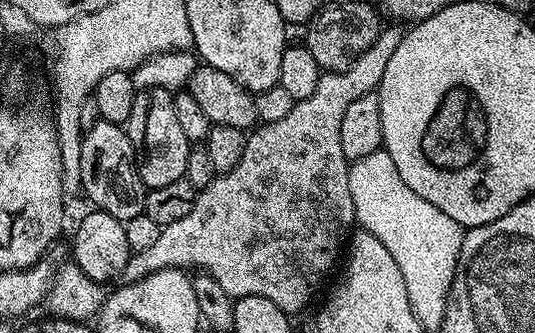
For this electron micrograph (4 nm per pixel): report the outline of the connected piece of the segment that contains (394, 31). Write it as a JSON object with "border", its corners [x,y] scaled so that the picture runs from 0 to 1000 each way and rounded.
{"border":[[[723,75],[703,132],[695,132],[695,144],[688,144],[673,180],[665,180],[649,210],[604,219],[591,276],[551,306],[538,348],[484,375],[462,411],[449,492],[372,568],[363,631],[351,637],[344,661],[329,661],[329,673],[303,682],[284,745],[249,754],[226,844],[252,847],[301,811],[364,811],[404,829],[404,844],[434,898],[493,889],[544,949],[555,946],[555,931],[568,928],[585,901],[587,880],[600,865],[602,844],[615,829],[624,784],[630,775],[634,784],[643,718],[665,667],[658,574],[650,568],[654,489],[636,444],[636,360],[643,360],[643,324],[673,300],[673,288],[705,273],[733,180],[733,156],[748,144],[753,99],[750,75]]]}

